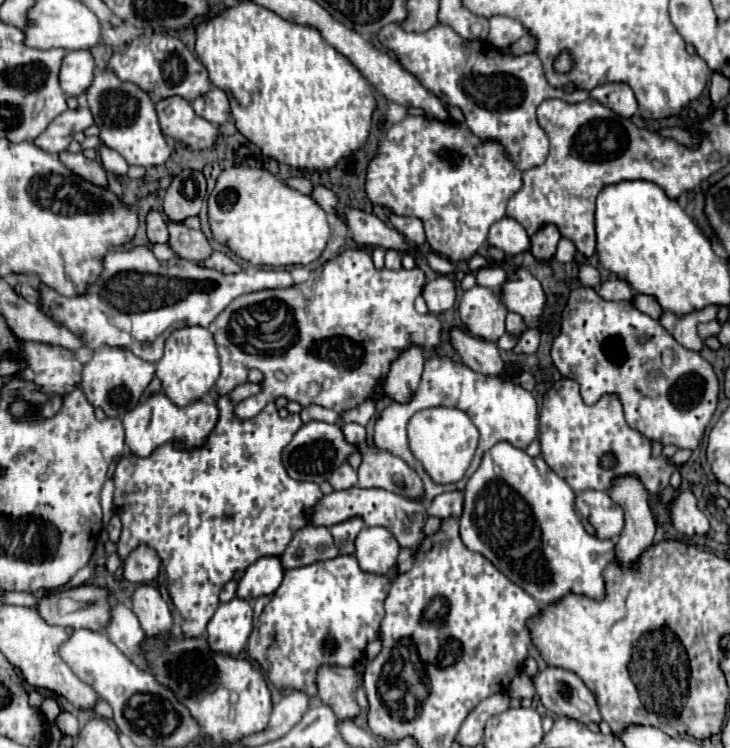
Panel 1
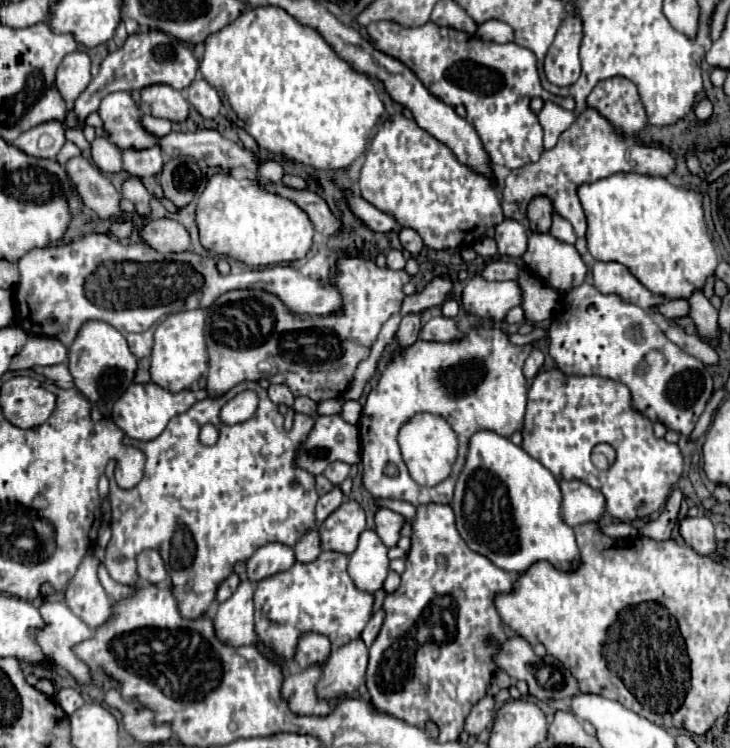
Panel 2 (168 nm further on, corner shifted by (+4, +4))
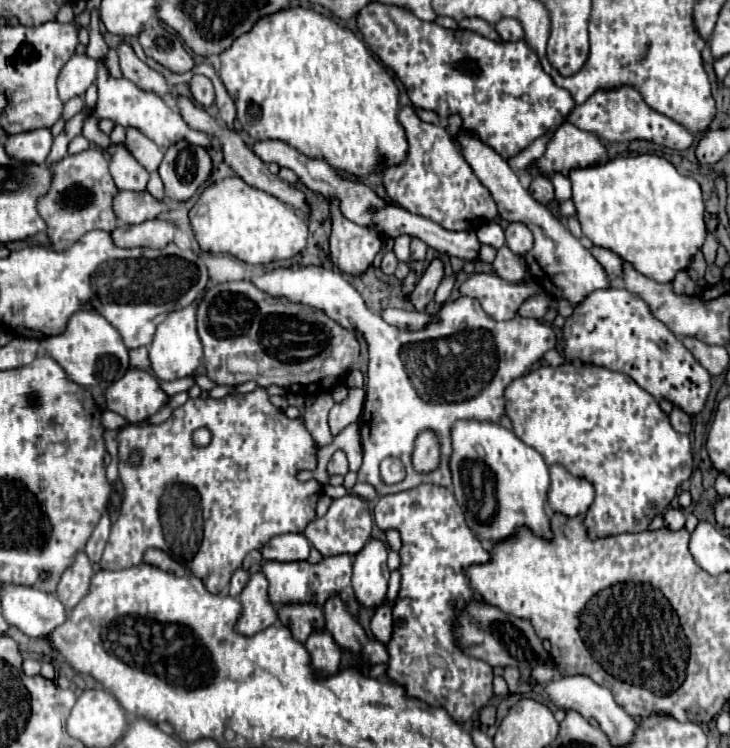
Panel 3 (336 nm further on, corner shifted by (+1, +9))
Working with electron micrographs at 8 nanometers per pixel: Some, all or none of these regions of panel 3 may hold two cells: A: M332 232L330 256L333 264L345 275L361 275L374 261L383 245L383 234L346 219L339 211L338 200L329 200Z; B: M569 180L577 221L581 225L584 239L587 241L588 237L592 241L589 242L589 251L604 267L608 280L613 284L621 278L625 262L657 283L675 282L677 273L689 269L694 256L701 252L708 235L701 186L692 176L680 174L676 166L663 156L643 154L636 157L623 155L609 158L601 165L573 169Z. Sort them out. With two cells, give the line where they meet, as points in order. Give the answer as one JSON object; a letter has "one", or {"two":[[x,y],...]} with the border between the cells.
{"A":"one","B":{"two":[[590,245],[609,248],[625,261]]}}

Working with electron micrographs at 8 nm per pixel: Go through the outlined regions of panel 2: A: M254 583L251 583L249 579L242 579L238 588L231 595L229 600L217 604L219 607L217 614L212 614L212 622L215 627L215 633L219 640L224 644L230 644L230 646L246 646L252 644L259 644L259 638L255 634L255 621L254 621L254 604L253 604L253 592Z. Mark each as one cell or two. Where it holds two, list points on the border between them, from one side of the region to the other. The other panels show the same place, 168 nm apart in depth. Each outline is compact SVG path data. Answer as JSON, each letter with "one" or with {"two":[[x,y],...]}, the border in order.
{"A":"one"}

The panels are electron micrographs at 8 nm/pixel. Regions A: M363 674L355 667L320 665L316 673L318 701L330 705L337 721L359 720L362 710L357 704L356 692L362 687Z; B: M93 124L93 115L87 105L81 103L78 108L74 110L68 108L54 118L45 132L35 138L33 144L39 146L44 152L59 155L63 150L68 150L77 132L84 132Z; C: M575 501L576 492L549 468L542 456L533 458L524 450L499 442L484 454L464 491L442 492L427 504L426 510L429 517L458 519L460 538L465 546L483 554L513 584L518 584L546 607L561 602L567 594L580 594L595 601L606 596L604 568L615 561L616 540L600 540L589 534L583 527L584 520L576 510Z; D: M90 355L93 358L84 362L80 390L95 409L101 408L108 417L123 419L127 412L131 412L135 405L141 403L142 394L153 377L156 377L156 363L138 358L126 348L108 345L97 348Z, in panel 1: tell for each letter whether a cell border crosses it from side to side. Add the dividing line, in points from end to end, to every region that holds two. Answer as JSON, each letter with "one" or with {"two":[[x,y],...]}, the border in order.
{"A":"one","B":"one","C":{"two":[[464,491],[462,511],[457,518]]},"D":"one"}

